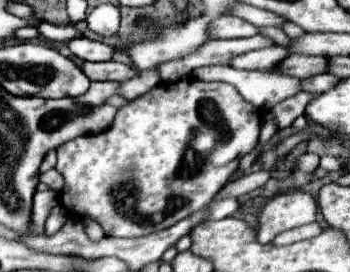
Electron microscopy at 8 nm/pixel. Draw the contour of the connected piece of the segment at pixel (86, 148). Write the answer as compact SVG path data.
M184 78L172 84L162 82L122 106L108 130L78 136L56 148L56 170L64 176L64 188L60 194L62 206L74 216L96 220L106 236L134 238L152 234L208 206L236 172L238 160L256 146L258 134L256 108L248 104L232 84L202 82L196 78Z

